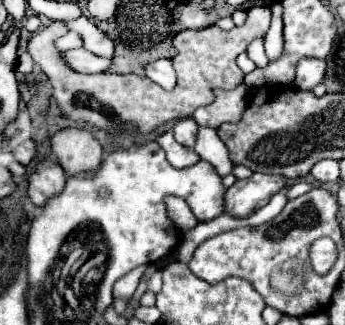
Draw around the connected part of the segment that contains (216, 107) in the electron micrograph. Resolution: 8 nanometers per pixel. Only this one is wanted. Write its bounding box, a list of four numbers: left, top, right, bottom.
[196,84,248,128]

